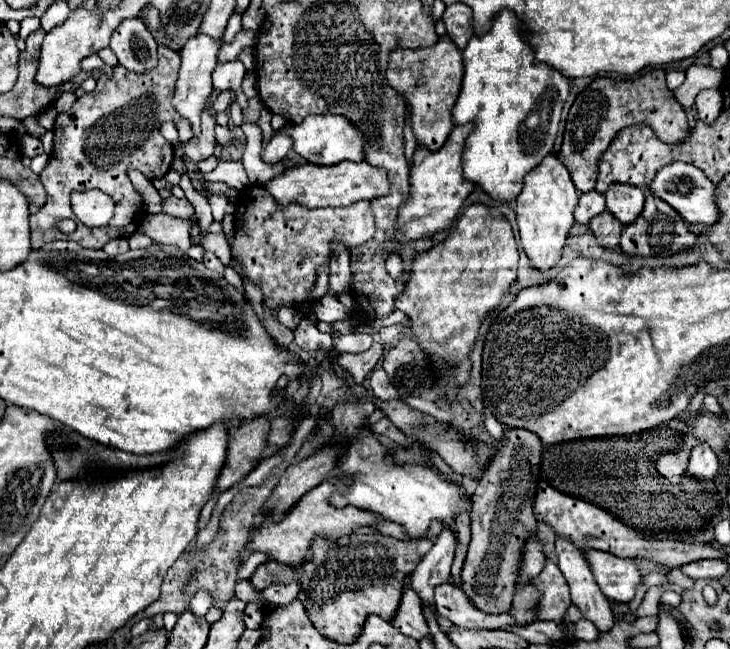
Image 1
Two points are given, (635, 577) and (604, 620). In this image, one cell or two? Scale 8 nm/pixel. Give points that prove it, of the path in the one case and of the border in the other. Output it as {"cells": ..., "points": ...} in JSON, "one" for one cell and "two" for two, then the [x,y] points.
{"cells":"two","points":[[584,550],[601,592],[605,594],[612,604]]}

